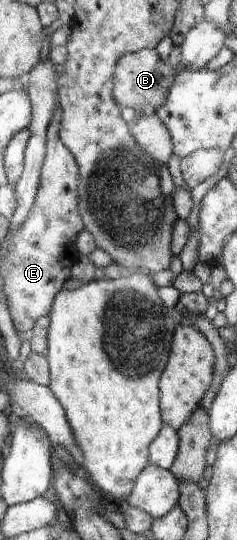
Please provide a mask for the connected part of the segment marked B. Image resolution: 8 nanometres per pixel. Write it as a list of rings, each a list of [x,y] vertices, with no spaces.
[[[144,48],[118,59],[111,79],[113,97],[123,108],[132,107],[141,112],[155,110],[166,103],[168,87],[174,83],[174,78],[175,68],[164,61],[155,49]]]

